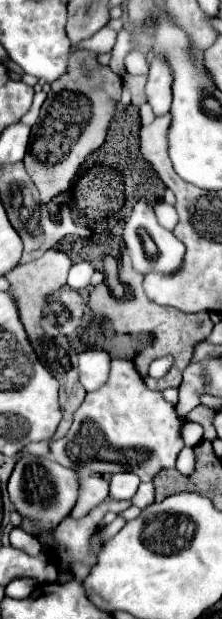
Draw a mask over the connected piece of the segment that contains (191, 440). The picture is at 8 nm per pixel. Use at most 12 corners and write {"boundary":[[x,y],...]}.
{"boundary":[[183,423],[181,437],[187,447],[195,447],[203,435],[195,435],[193,423]]}

